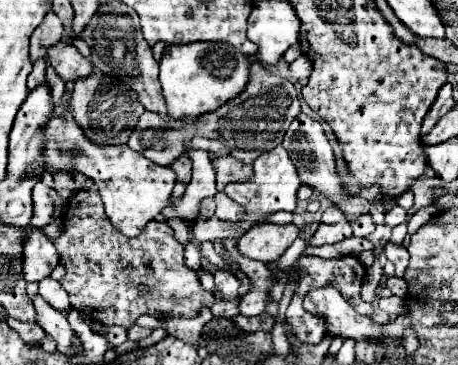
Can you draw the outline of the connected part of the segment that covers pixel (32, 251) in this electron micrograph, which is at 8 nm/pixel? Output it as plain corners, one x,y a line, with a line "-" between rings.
30,228
22,242
22,270
26,282
40,282
58,264
58,252
42,228

